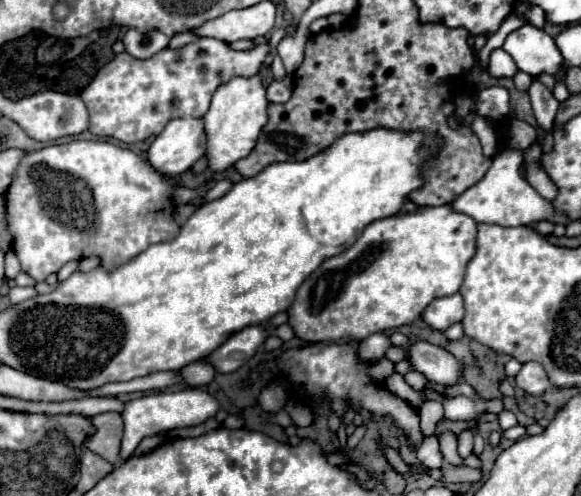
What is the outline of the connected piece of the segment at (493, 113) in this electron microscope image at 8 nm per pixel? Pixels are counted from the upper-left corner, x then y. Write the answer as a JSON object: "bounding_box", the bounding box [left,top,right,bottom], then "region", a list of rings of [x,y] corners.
{"bounding_box":[477,87,509,119],"region":[[[487,87],[477,95],[477,113],[481,117],[501,119],[509,113],[509,93],[505,87]]]}

